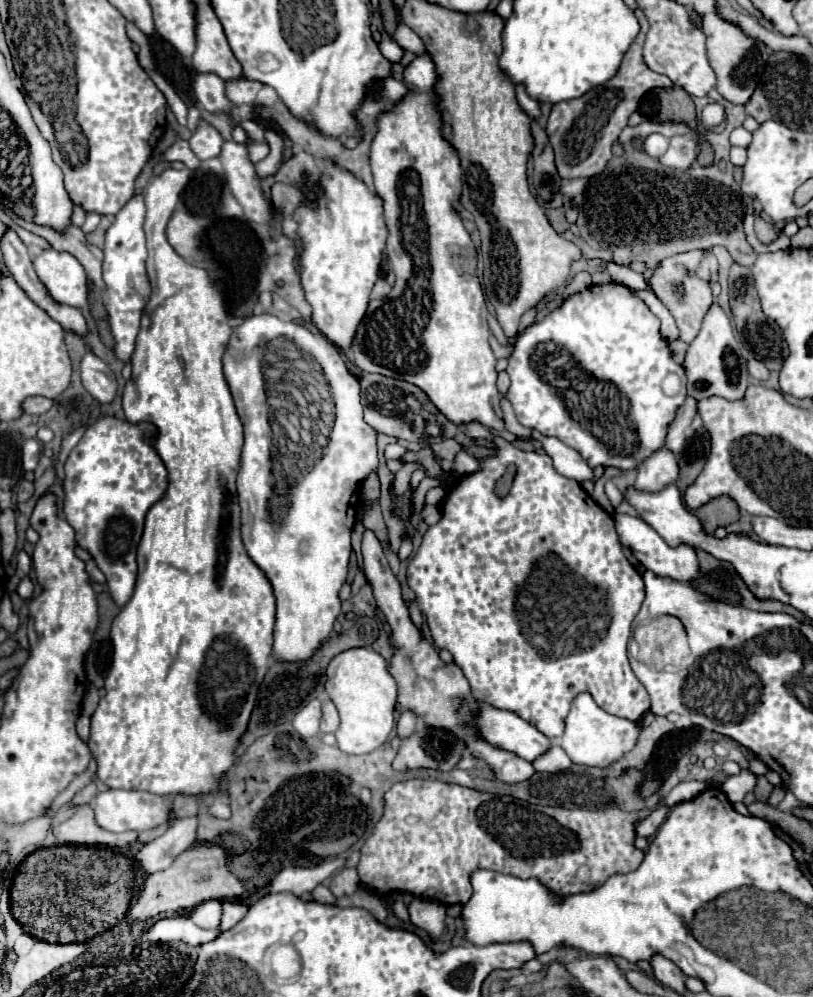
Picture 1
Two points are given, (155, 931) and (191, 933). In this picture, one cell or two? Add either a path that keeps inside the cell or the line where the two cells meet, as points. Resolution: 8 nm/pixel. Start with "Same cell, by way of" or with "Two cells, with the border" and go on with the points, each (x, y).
Same cell, by way of (173, 929)

